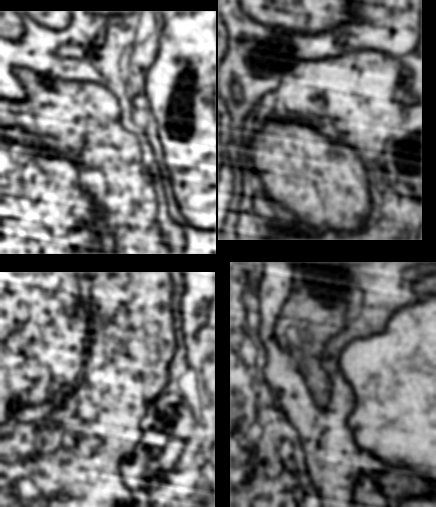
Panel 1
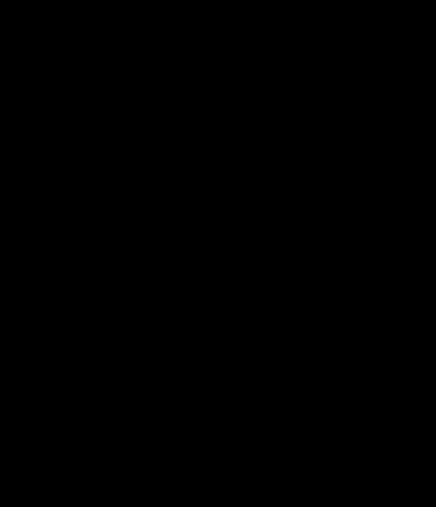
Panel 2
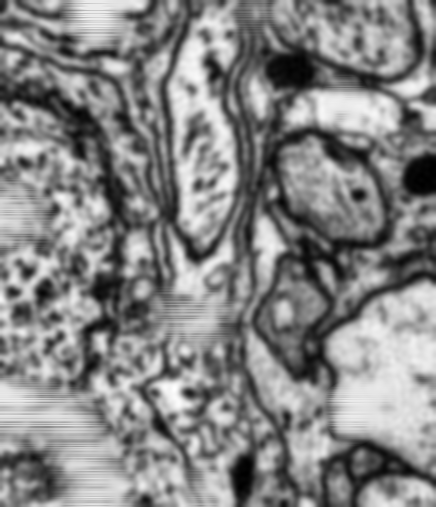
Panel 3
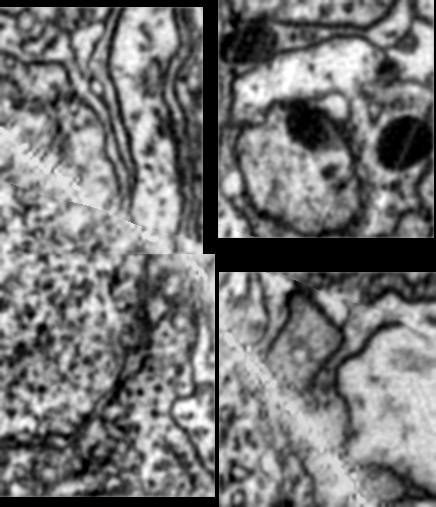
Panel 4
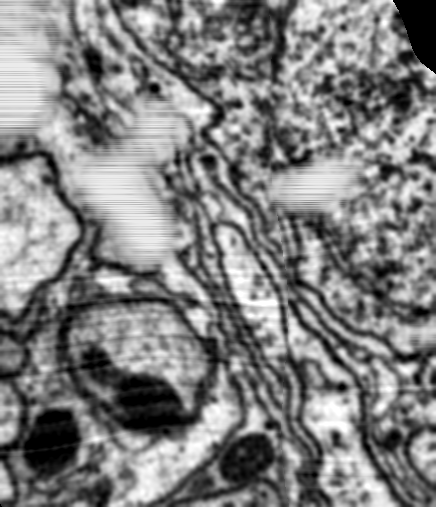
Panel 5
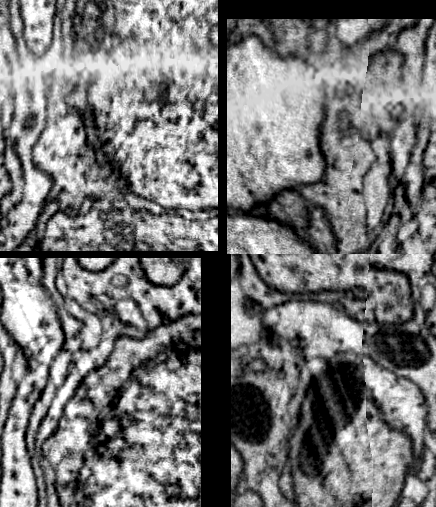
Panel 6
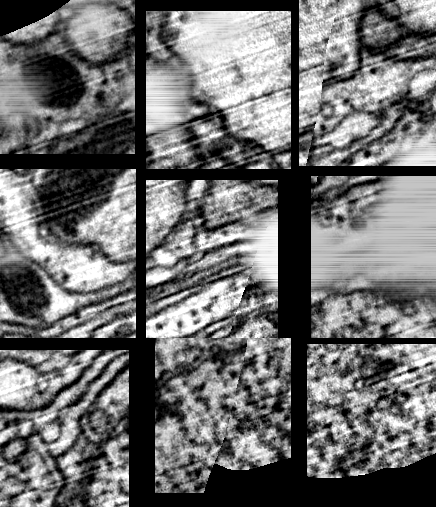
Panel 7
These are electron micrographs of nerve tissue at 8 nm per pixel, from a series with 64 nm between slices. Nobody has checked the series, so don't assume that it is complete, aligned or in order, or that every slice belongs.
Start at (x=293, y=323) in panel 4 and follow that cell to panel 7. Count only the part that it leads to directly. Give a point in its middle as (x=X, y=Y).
(x=231, y=198)

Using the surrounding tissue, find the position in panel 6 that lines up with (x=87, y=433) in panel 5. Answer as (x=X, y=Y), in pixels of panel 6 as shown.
(x=278, y=403)

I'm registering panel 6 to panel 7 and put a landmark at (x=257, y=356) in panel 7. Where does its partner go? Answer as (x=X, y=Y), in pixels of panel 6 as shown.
(x=139, y=502)

